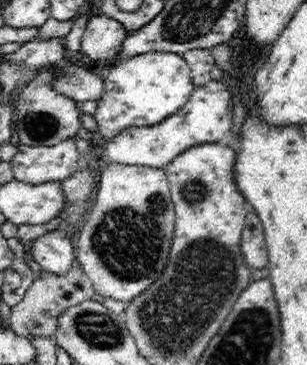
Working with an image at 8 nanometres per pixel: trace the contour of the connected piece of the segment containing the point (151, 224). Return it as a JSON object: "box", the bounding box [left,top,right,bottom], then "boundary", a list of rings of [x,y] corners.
{"box":[74,162,174,305],"boundary":[[[112,162],[103,166],[98,181],[94,209],[74,242],[76,261],[93,283],[95,293],[127,305],[140,297],[166,267],[174,239],[170,183],[163,168]]]}

